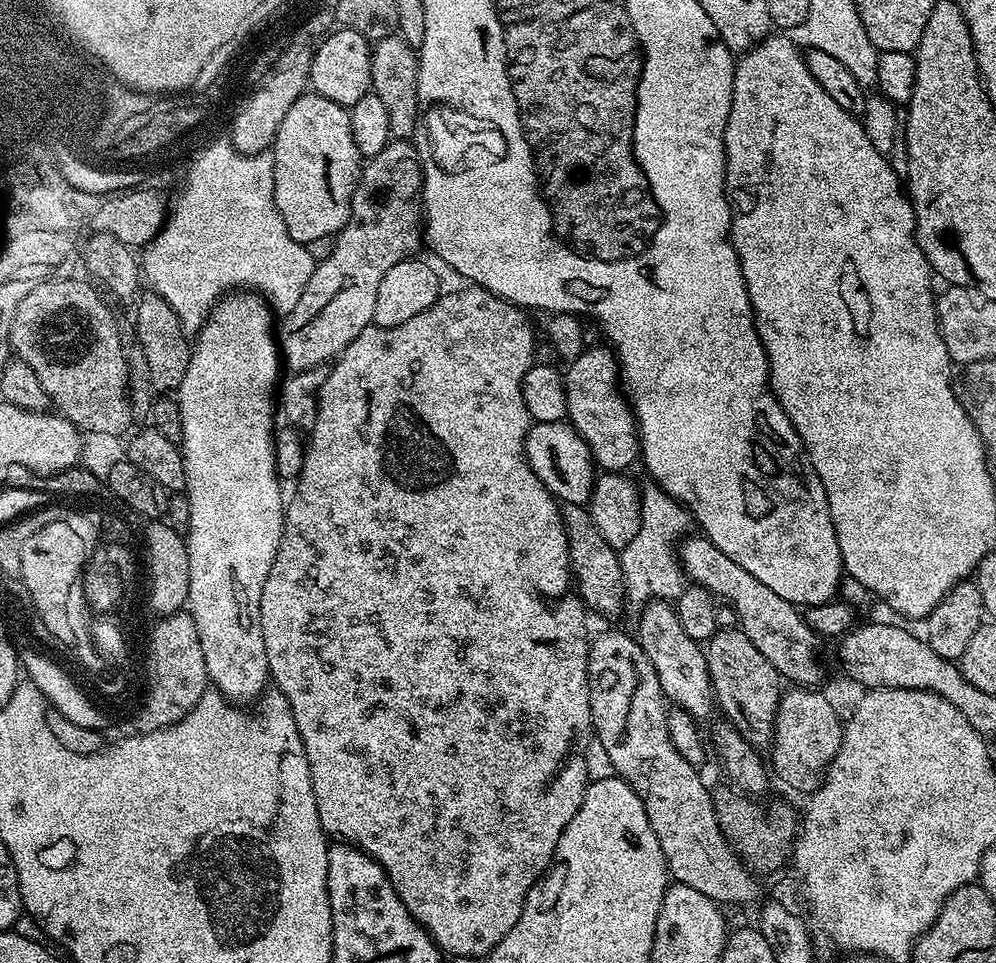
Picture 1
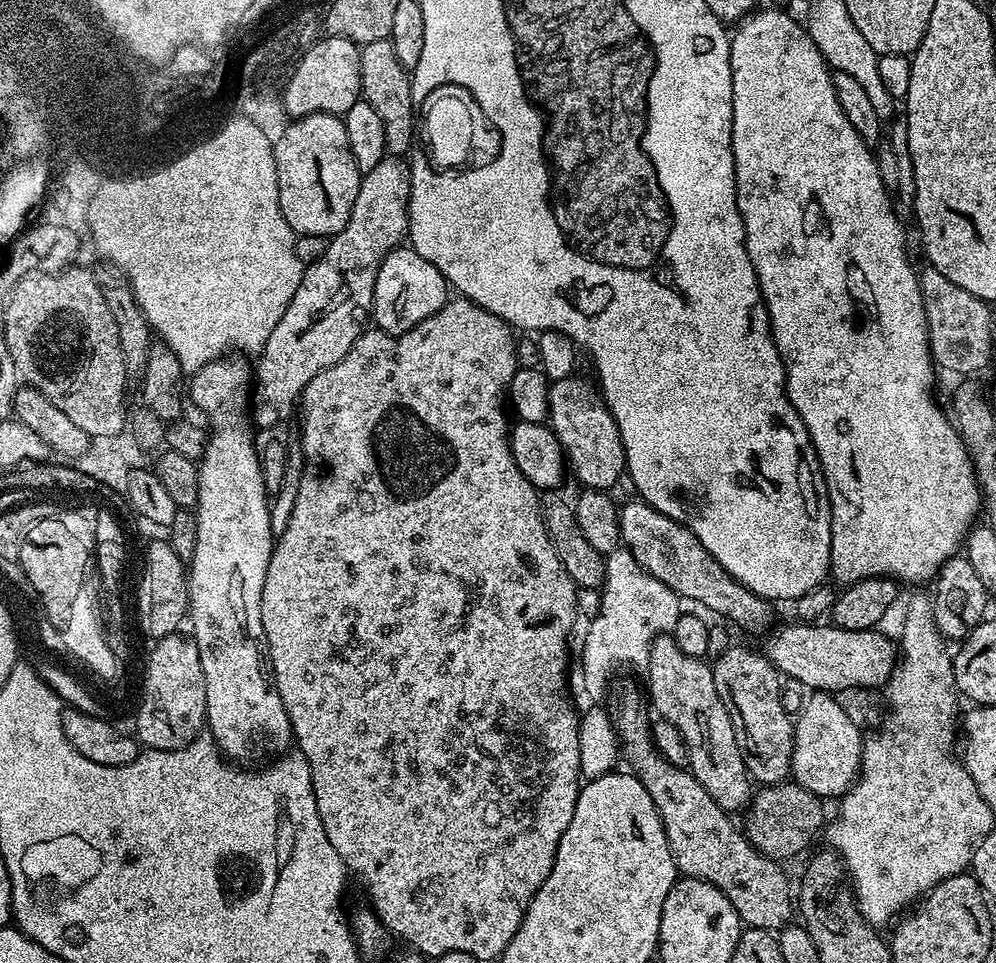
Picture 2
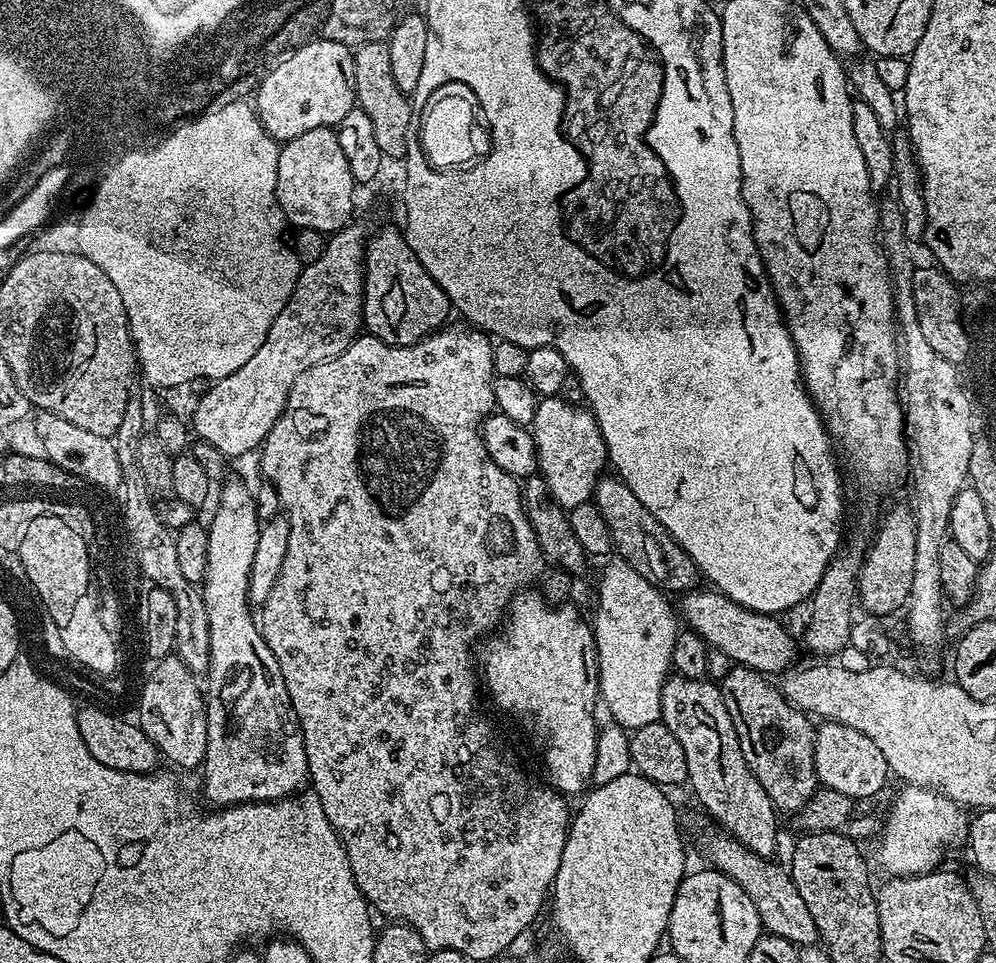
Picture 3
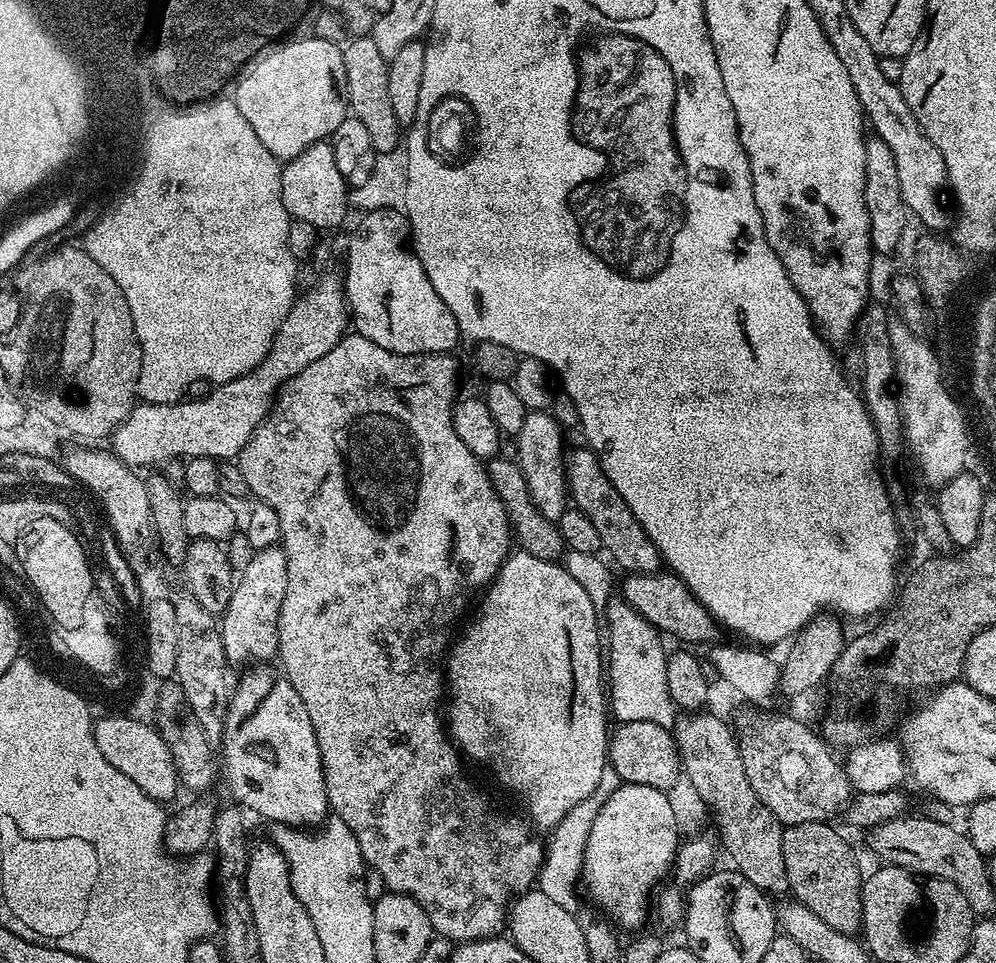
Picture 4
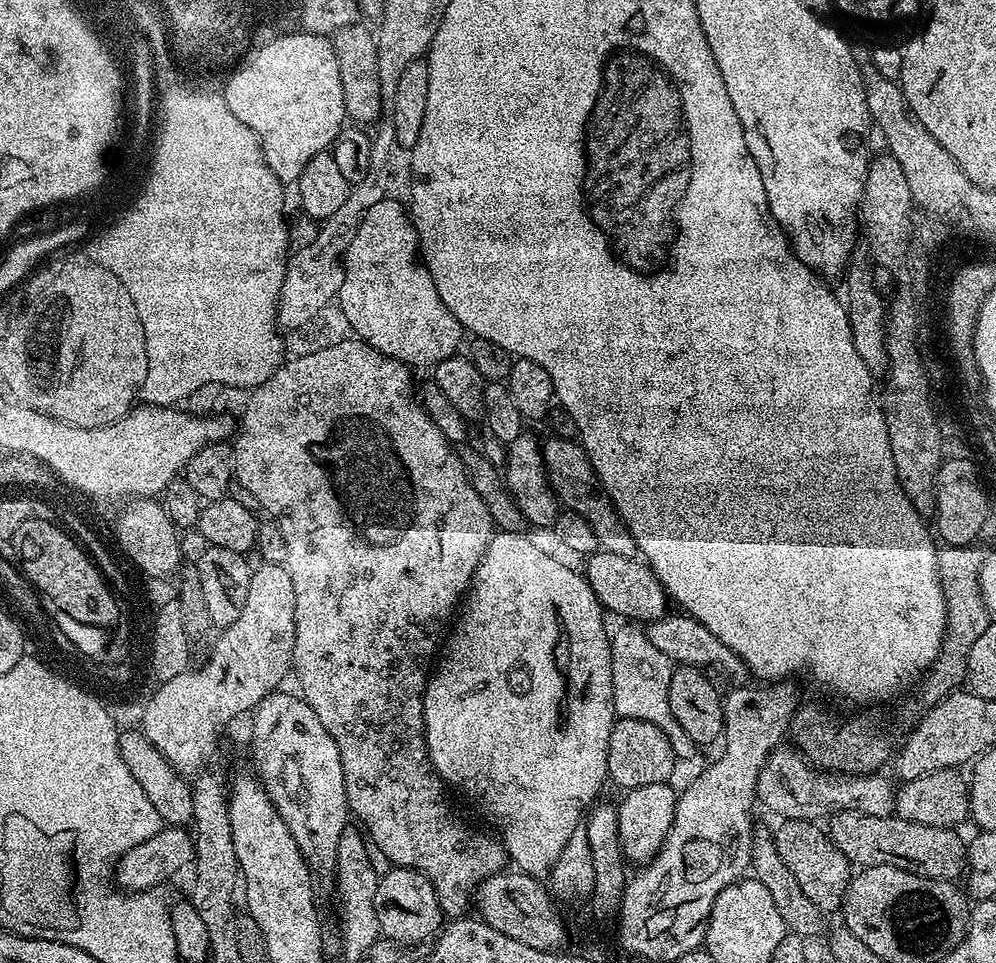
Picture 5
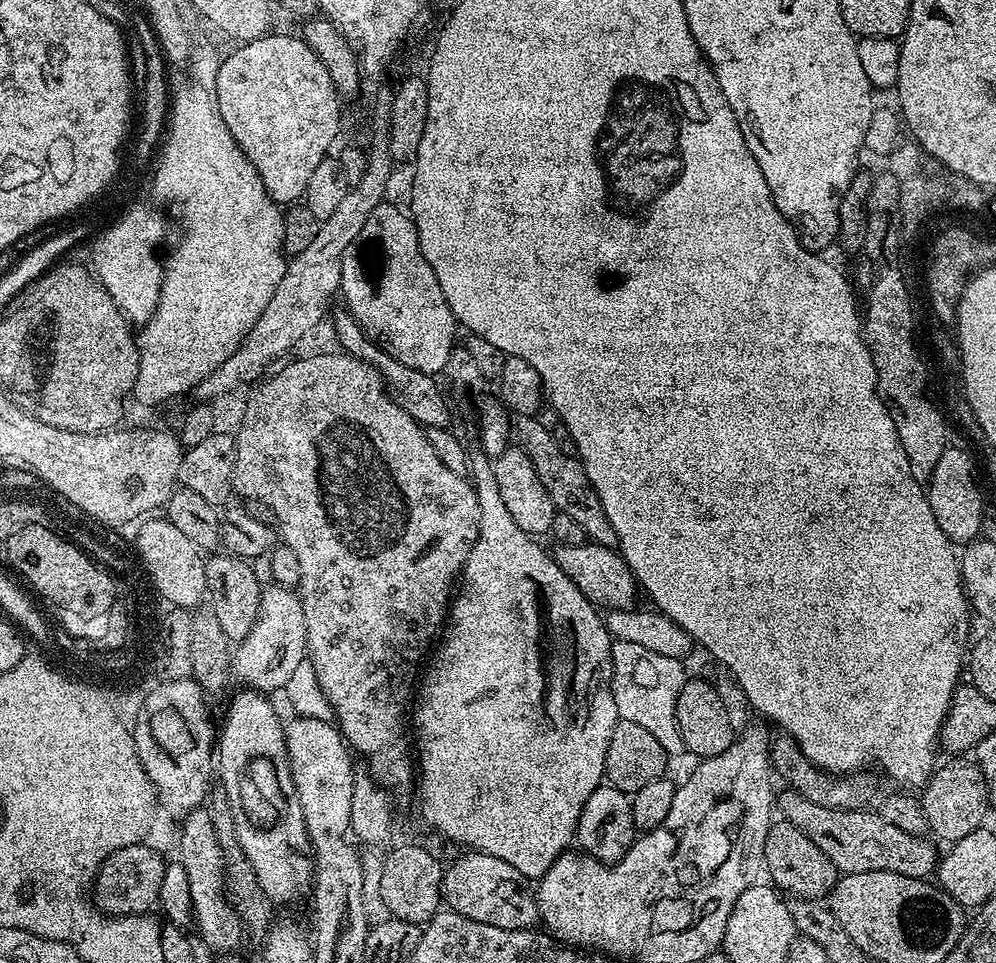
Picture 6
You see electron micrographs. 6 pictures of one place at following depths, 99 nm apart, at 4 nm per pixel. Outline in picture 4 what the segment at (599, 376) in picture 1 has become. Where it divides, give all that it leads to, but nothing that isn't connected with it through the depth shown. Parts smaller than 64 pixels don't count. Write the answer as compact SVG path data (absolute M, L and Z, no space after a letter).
M548 410L528 411L526 422L522 422L522 430L518 430L514 437L514 443L516 443L514 459L526 478L526 486L530 492L533 506L546 518L559 522L564 509L569 507L570 497L566 475L564 432L560 429L559 422L551 416L552 414Z

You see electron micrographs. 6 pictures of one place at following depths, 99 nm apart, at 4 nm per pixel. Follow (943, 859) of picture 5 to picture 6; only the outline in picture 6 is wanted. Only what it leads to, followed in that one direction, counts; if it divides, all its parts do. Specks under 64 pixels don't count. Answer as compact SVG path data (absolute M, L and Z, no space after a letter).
M785 787L785 792L778 796L778 812L783 823L793 824L836 868L837 873L849 876L874 870L886 870L894 874L906 874L919 880L931 877L937 871L938 853L931 844L933 841L927 835L915 836L906 834L906 830L898 830L894 822L886 822L875 811L857 810L855 808L831 808L818 806L791 787Z

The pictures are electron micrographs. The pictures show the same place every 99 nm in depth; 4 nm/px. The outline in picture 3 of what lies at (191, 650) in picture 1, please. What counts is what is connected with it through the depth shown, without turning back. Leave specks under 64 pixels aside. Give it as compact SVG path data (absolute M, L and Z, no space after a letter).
M171 654L157 668L144 694L143 724L147 728L147 738L154 742L165 761L180 768L199 769L206 754L208 710L205 693L196 682L198 676L176 654Z

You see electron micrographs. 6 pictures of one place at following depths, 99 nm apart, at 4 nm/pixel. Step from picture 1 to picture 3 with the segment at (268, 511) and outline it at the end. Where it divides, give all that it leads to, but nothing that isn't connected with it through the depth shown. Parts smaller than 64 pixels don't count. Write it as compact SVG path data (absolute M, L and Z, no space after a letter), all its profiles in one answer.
M235 483L223 485L225 488L220 492L220 509L213 514L212 524L207 525L206 574L202 585L210 636L206 673L208 725L202 773L204 796L212 806L263 804L269 800L282 800L299 793L309 783L302 729L296 720L282 670L278 670L278 662L266 646L264 635L254 619L253 605L248 599L250 570L262 524L256 518L256 504L243 483Z

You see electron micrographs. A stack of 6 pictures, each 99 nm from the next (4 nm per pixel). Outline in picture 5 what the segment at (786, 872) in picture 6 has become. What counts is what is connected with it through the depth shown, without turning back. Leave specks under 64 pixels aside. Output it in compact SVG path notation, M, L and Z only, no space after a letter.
M786 820L777 825L776 836L774 835L776 849L782 862L786 862L790 869L790 874L794 874L798 886L802 886L806 898L810 898L810 902L814 902L814 906L818 906L825 914L831 914L835 908L837 911L848 889L848 881L854 875L853 865L849 864L842 850L838 850L832 837L819 823L810 820Z

